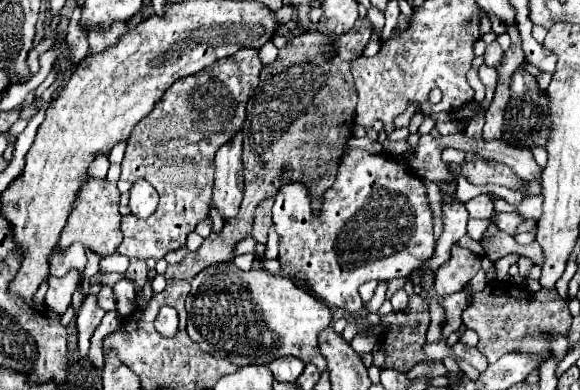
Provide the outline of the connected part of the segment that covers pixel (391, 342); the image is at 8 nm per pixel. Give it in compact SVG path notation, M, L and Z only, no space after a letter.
M415 292L409 294L409 314L389 312L381 318L383 324L389 326L385 336L381 338L383 348L387 352L387 360L383 368L393 368L399 372L409 372L415 364L425 360L421 350L425 342L425 332L431 324L427 302Z

